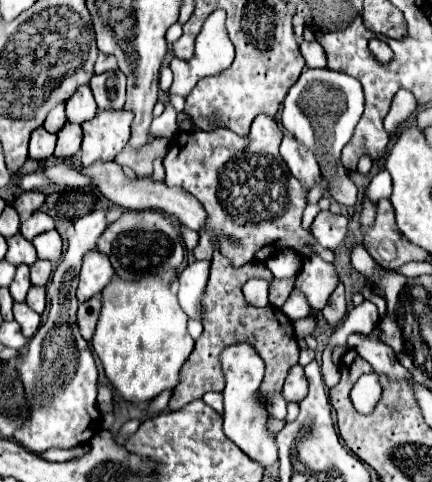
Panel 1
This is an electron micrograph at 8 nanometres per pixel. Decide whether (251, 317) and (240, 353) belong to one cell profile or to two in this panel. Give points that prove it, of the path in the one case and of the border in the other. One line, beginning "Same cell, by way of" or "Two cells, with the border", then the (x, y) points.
Two cells, with the border (228, 350), (231, 345), (248, 343), (263, 357), (265, 376), (259, 389), (259, 399), (266, 404)

